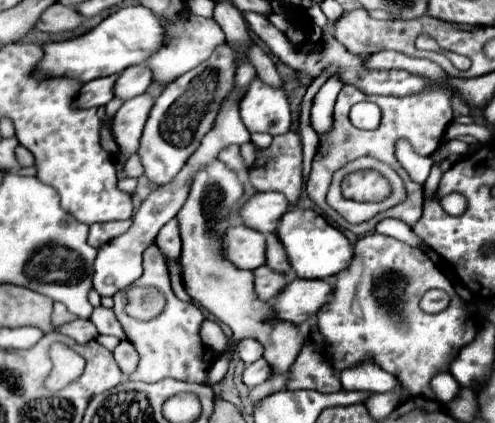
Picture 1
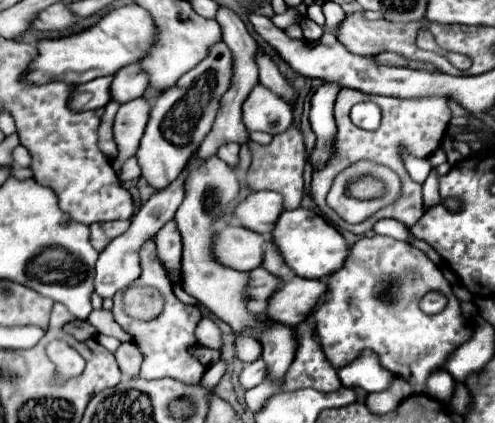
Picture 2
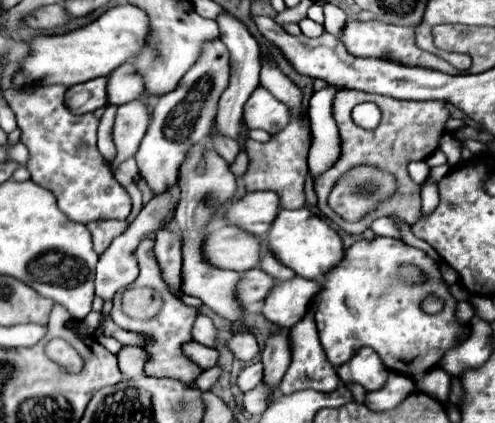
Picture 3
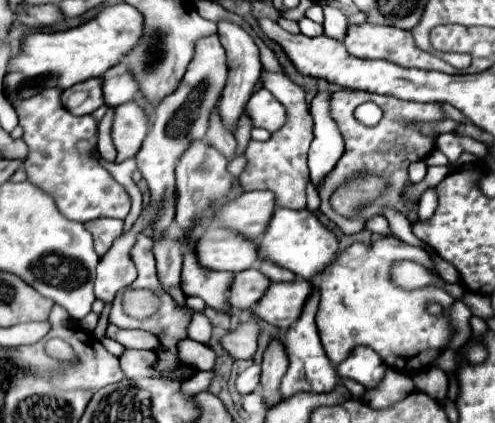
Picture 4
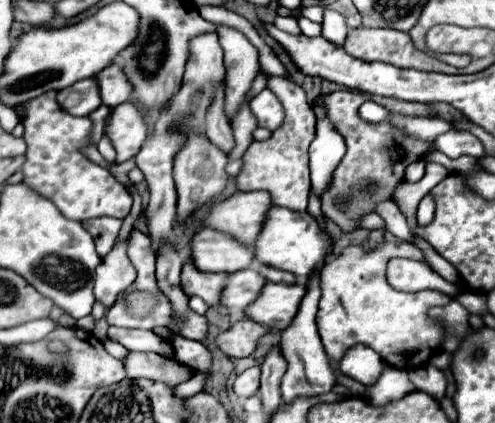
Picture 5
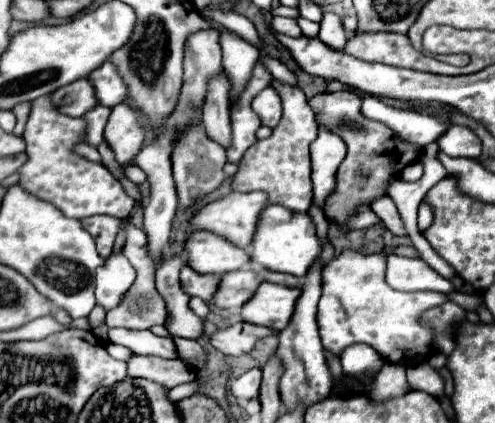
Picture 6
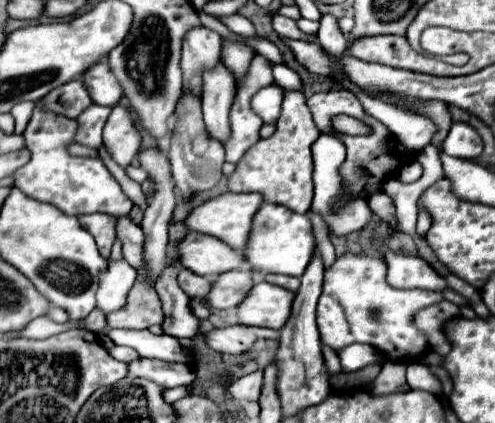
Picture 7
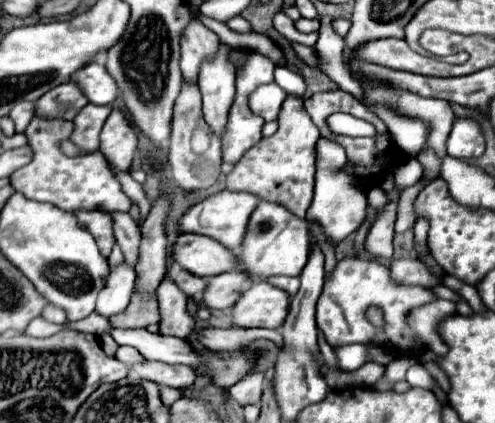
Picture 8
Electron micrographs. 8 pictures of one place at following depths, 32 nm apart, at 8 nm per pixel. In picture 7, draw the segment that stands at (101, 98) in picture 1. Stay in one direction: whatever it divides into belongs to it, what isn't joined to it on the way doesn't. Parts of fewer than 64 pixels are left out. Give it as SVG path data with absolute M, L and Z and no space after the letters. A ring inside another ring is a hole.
M72 80L60 88L54 88L44 98L46 110L52 110L68 118L78 118L92 104L94 102L90 98L90 92L82 80Z

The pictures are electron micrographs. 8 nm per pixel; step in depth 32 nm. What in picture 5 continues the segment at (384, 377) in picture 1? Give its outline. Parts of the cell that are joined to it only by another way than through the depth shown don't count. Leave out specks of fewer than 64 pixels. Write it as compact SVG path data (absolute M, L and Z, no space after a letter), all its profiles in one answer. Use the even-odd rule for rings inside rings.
M358 344L346 352L344 360L340 362L340 372L364 386L372 386L378 382L384 366L384 360L380 360L380 356L372 348Z

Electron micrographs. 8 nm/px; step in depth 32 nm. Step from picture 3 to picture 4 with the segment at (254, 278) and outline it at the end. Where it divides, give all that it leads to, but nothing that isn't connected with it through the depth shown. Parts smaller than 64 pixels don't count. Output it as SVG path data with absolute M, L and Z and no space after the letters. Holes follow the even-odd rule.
M256 268L244 270L244 272L236 274L236 280L230 288L230 304L236 310L250 308L264 296L264 292L268 290L270 284L272 284L270 278L266 278L260 270L256 270Z

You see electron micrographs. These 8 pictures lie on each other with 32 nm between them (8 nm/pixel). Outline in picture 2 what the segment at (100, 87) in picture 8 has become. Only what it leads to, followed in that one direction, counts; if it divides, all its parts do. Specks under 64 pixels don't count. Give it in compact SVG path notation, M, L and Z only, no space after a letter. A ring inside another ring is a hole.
M138 64L124 66L120 72L114 74L112 100L124 104L136 96L142 96L146 88L148 88L148 74Z

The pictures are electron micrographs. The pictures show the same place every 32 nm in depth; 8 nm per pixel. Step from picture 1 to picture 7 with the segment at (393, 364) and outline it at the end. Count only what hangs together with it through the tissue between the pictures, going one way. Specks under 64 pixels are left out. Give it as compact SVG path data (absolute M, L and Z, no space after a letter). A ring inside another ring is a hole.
M346 252L346 254L342 254L340 258L336 258L336 262L334 262L330 268L324 270L324 290L322 290L322 296L320 296L320 302L318 302L318 324L322 324L322 328L320 328L322 344L330 346L334 352L338 352L338 350L342 350L342 348L346 348L346 346L357 342L370 344L370 346L376 348L380 354L388 356L388 360L400 360L400 362L406 362L406 364L414 364L414 362L420 360L420 356L422 356L424 352L428 352L428 340L426 340L426 336L424 336L420 330L416 330L416 326L414 326L414 316L416 316L422 308L428 308L428 306L438 304L438 302L442 302L442 300L444 300L444 296L442 296L440 292L430 292L430 290L396 290L396 288L388 286L388 282L386 282L386 262L384 262L382 256L362 256L362 254Z

